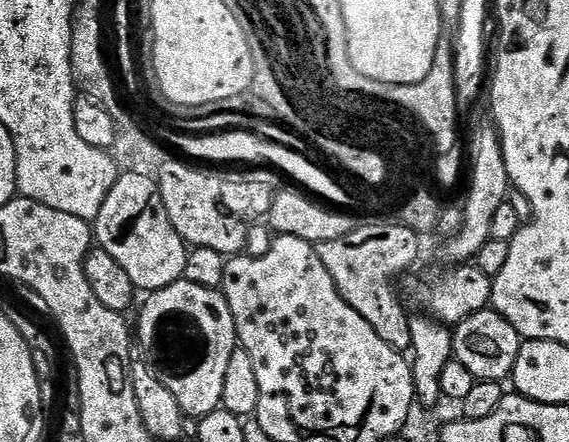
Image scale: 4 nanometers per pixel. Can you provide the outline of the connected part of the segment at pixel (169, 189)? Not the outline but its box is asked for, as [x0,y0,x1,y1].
[155,159,275,255]

